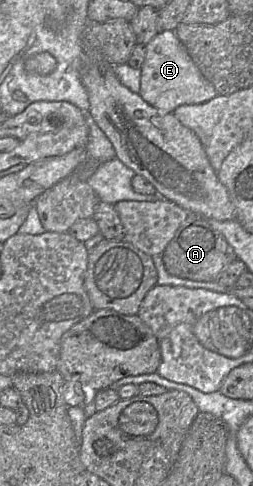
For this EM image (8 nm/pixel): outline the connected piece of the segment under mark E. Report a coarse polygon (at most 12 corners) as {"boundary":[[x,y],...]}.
{"boundary":[[173,30],[145,45],[139,95],[173,113],[218,95]]}

